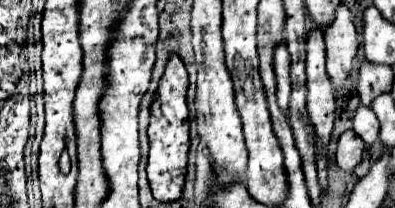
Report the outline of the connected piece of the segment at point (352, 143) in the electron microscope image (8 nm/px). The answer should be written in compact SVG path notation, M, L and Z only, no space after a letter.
M346 130L340 138L338 138L338 148L336 148L336 162L342 170L352 170L360 164L360 160L364 158L364 142L362 138L358 138L358 134L354 130Z

